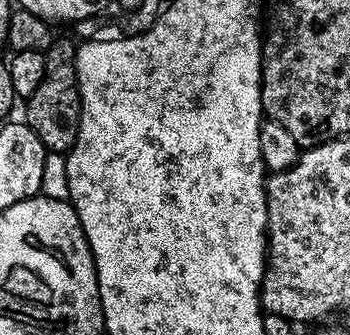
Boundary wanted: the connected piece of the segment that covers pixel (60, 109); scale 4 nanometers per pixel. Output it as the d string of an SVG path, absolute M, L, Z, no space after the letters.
M56 36L52 40L45 54L45 79L41 79L41 84L37 86L37 91L33 91L33 95L26 98L25 101L25 105L27 105L25 124L31 128L33 135L37 135L37 139L41 139L44 149L52 153L62 154L66 154L67 150L75 144L77 131L79 130L79 112L83 110L79 102L79 80L75 70L75 50L77 45L70 36L68 37Z

